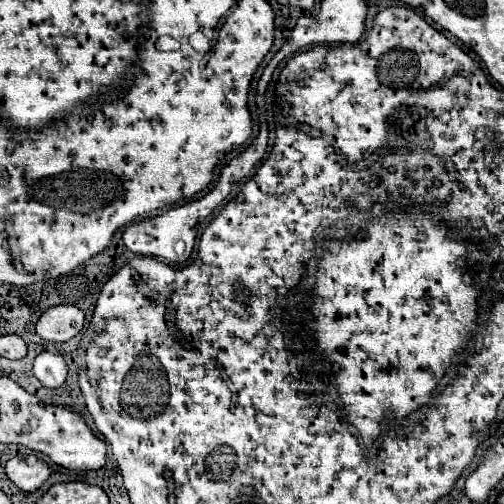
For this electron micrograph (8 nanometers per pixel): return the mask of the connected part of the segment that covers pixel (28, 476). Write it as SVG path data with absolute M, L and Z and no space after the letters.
M27 456L27 458L11 458L5 464L5 474L23 492L35 492L51 476L51 470L41 458Z

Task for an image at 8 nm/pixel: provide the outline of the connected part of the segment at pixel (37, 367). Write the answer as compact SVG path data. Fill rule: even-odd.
M41 352L35 358L33 374L37 376L37 380L43 386L47 386L47 388L59 388L59 386L63 386L65 378L67 378L67 364L65 364L63 356L59 356L59 354Z

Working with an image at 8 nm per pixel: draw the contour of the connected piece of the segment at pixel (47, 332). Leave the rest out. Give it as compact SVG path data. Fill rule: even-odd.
M53 306L35 324L37 334L47 342L67 342L83 328L83 312L77 306Z

